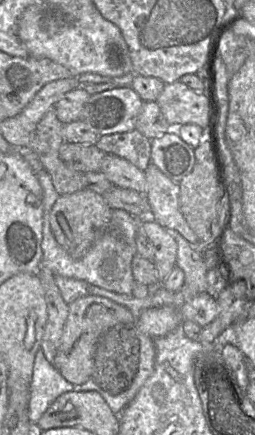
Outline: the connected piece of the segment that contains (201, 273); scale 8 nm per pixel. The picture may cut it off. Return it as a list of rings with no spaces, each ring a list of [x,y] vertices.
[[[168,230],[177,242],[176,265],[184,272],[182,291],[189,297],[194,297],[207,290],[208,268],[201,259],[198,249],[187,242],[178,232]]]

